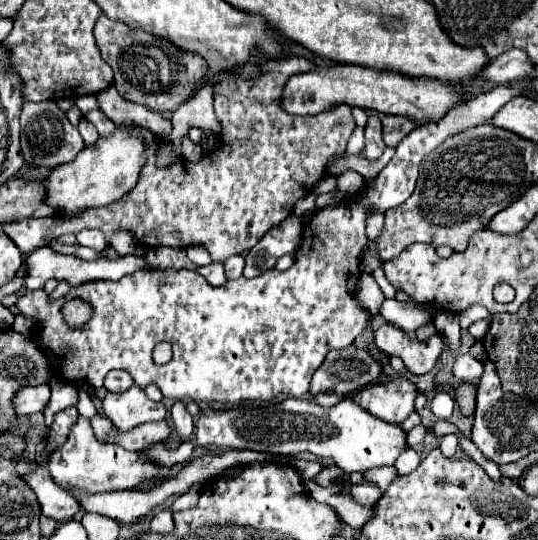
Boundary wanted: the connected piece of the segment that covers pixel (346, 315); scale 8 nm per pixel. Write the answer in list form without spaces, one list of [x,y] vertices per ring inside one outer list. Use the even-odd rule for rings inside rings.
[[[498,86],[496,90],[492,90],[492,92],[488,92],[488,94],[478,94],[478,96],[470,98],[468,102],[458,104],[456,108],[452,108],[452,110],[446,114],[444,120],[440,120],[440,124],[414,128],[414,130],[398,144],[396,154],[394,154],[394,158],[390,160],[390,164],[376,176],[376,180],[374,180],[372,186],[366,186],[366,190],[362,192],[360,198],[358,198],[358,196],[344,198],[340,206],[336,206],[336,208],[326,206],[326,208],[318,210],[318,212],[310,218],[308,226],[304,228],[302,244],[300,244],[300,248],[298,248],[298,252],[296,252],[296,262],[294,262],[292,268],[288,268],[288,270],[284,270],[284,272],[278,272],[276,268],[272,268],[272,270],[268,270],[266,274],[260,274],[260,276],[256,276],[256,278],[250,278],[250,280],[248,280],[248,278],[240,276],[240,278],[236,278],[236,280],[226,280],[222,286],[214,288],[214,286],[210,286],[210,284],[208,284],[198,272],[194,272],[194,270],[156,270],[156,268],[152,268],[152,270],[138,270],[136,274],[128,274],[128,276],[124,276],[124,278],[118,280],[118,282],[86,282],[84,286],[70,288],[70,292],[68,292],[66,296],[62,296],[60,300],[56,300],[56,302],[48,302],[48,294],[46,294],[44,290],[26,292],[26,294],[16,302],[16,308],[20,308],[20,314],[30,316],[30,318],[36,318],[36,324],[38,324],[36,344],[38,344],[38,348],[48,356],[48,360],[50,360],[50,364],[54,366],[56,374],[60,374],[60,376],[62,376],[64,380],[68,380],[68,382],[78,382],[78,380],[82,380],[82,382],[86,382],[86,384],[92,386],[92,388],[100,388],[102,382],[104,382],[104,376],[106,376],[110,370],[118,370],[118,368],[120,368],[120,370],[126,370],[126,372],[134,378],[134,382],[136,382],[140,388],[146,388],[148,384],[156,384],[156,386],[160,388],[160,392],[164,394],[164,398],[170,398],[170,400],[196,400],[196,402],[226,402],[226,404],[238,404],[238,402],[242,402],[242,400],[252,400],[252,402],[264,400],[264,402],[268,402],[268,400],[272,400],[272,398],[278,396],[278,394],[286,394],[286,396],[292,396],[292,398],[304,398],[304,396],[308,394],[310,378],[312,378],[312,374],[320,368],[320,364],[324,362],[326,354],[328,354],[332,348],[344,348],[344,346],[352,344],[354,338],[356,338],[358,334],[362,334],[362,330],[366,328],[366,324],[372,320],[370,314],[366,314],[364,310],[358,308],[358,300],[356,300],[356,296],[354,296],[354,286],[356,286],[358,274],[360,274],[360,256],[362,256],[362,252],[364,252],[366,246],[368,246],[368,238],[366,238],[366,232],[364,232],[366,208],[368,208],[368,206],[374,206],[376,210],[386,212],[388,208],[400,206],[400,204],[412,194],[412,190],[414,190],[414,186],[416,186],[416,178],[418,178],[418,164],[422,162],[422,158],[424,158],[426,154],[430,154],[430,152],[432,152],[436,146],[440,146],[446,138],[450,138],[450,136],[454,136],[454,134],[458,134],[458,132],[462,132],[462,130],[466,130],[466,128],[470,128],[470,126],[484,124],[488,118],[492,120],[492,116],[494,116],[512,96],[514,96],[514,94],[512,94],[512,88],[508,88],[508,86]],[[74,298],[82,298],[82,300],[86,300],[90,306],[94,306],[92,318],[90,318],[84,326],[78,326],[78,328],[68,326],[66,320],[64,320],[64,316],[62,316],[62,306],[64,306],[64,302],[74,300]],[[164,340],[170,342],[174,356],[172,356],[172,360],[170,360],[168,364],[156,366],[156,364],[152,362],[152,350],[154,350],[154,346],[156,346],[158,342],[164,342]]]

